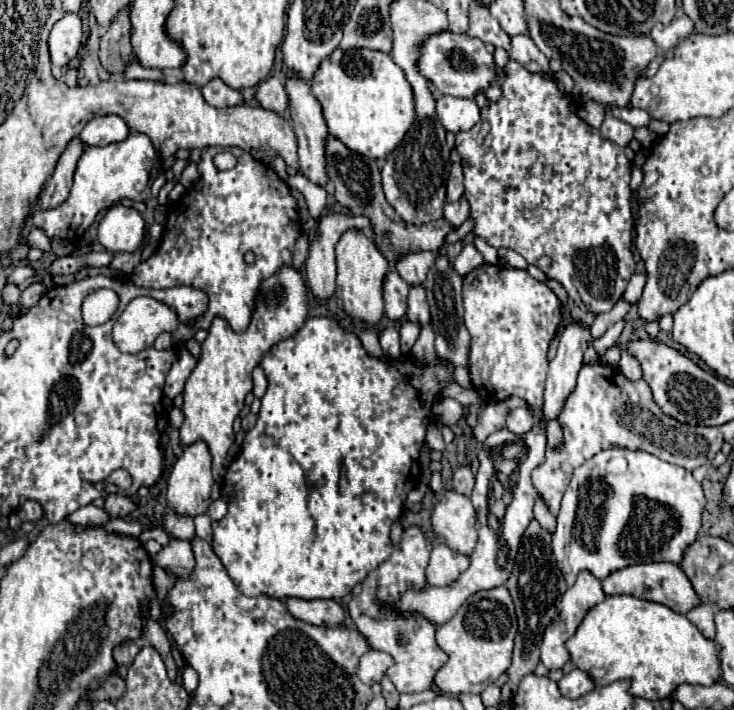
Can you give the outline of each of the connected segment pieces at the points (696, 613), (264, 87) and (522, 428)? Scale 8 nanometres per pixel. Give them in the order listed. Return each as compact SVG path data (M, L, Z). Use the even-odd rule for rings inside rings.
M702 603L696 609L692 609L690 613L686 613L686 617L700 629L700 633L706 639L714 639L716 629L714 629L714 607L712 605Z
M274 73L266 81L262 81L258 85L256 99L258 99L260 107L274 111L274 113L284 113L284 109L288 107L288 97L286 97L286 89L282 85L282 73Z
M518 407L508 413L506 429L510 429L512 433L526 433L526 429L530 429L530 425L534 425L534 417L526 407Z

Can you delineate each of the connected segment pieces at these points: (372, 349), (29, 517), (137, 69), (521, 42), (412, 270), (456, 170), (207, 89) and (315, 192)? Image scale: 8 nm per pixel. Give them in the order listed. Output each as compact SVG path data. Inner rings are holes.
M362 329L360 331L360 341L364 345L364 349L370 353L370 355L378 355L382 357L382 349L380 349L380 343L378 343L378 331L376 329Z
M26 501L20 509L18 515L22 521L34 521L34 519L42 519L42 505L38 501Z
M132 57L132 61L126 65L124 77L126 77L126 79L144 79L144 81L164 81L162 69L142 67L136 57Z
M514 35L510 37L510 57L518 61L522 67L526 67L532 73L546 73L550 75L548 59L542 57L542 51L530 41L528 35Z
M414 251L414 253L402 255L396 261L394 269L408 285L416 285L426 279L426 273L434 263L434 259L436 259L436 251Z
M454 163L450 177L448 177L448 193L446 193L446 201L454 203L462 197L464 193L464 175L462 175L462 165Z
M212 79L210 83L206 83L202 87L202 95L204 99L212 105L212 107L236 107L242 103L242 95L236 89L230 89L228 85L224 85L220 79Z
M292 175L288 179L288 185L290 187L296 187L304 197L306 197L306 203L308 203L308 211L310 211L310 219L304 223L304 231L312 231L318 217L322 215L322 209L326 207L326 201L328 201L328 193L322 185L318 183L312 183L310 179L306 179L304 175Z

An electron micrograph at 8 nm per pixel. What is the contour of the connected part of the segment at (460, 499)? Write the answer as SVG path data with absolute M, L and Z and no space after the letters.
M454 489L446 491L446 495L438 501L432 513L434 533L444 537L446 545L458 553L470 555L478 541L476 533L476 511L470 499Z

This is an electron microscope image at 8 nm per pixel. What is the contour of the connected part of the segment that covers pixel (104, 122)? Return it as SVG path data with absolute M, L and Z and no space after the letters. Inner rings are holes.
M104 115L92 119L84 131L80 133L80 141L84 145L110 145L116 141L124 141L128 137L128 125L118 115Z

